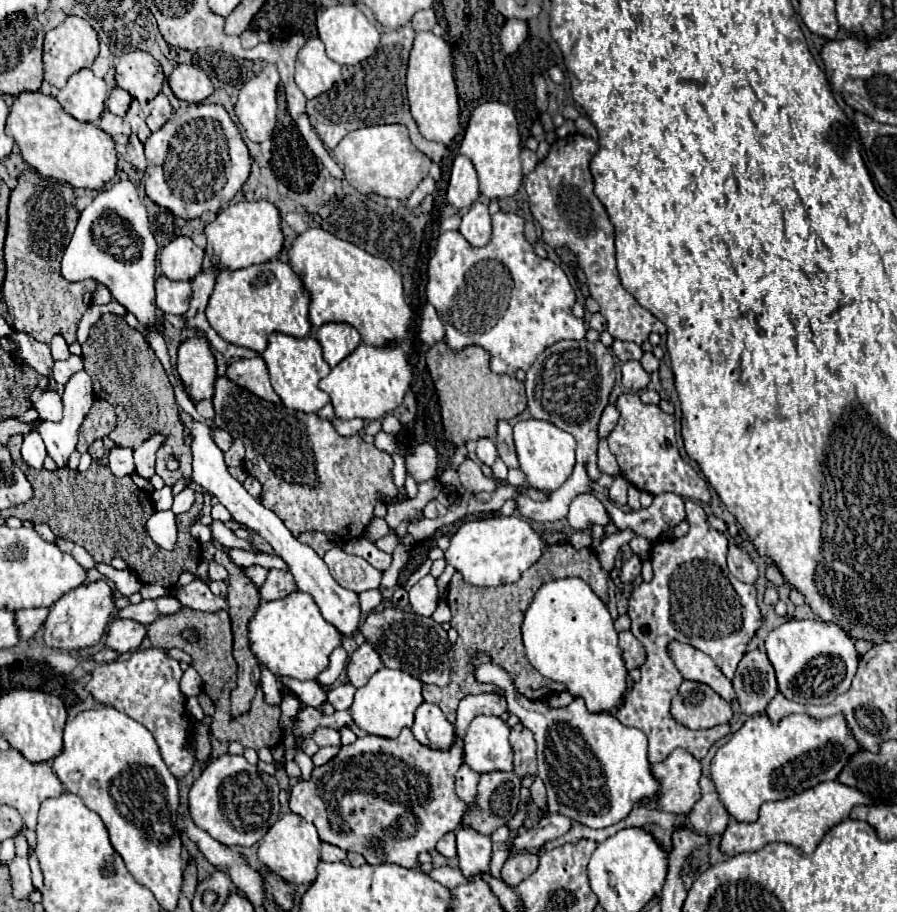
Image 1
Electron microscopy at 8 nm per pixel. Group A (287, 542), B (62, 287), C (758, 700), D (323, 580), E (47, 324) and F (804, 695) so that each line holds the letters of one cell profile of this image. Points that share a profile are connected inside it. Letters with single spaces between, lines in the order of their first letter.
A D
B E
C
F

